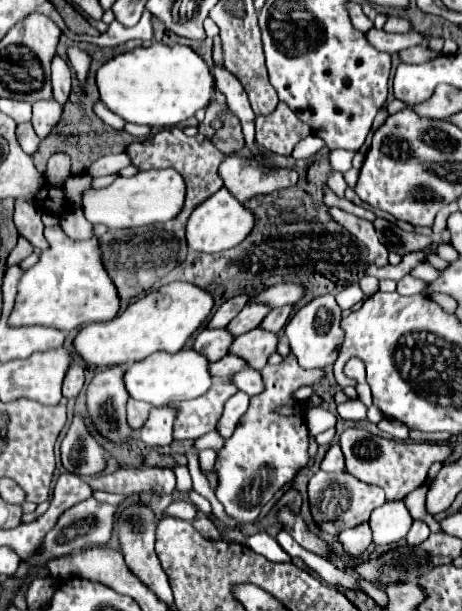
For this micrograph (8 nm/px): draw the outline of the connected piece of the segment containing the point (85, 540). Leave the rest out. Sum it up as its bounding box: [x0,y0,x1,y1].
[29,498,119,564]

